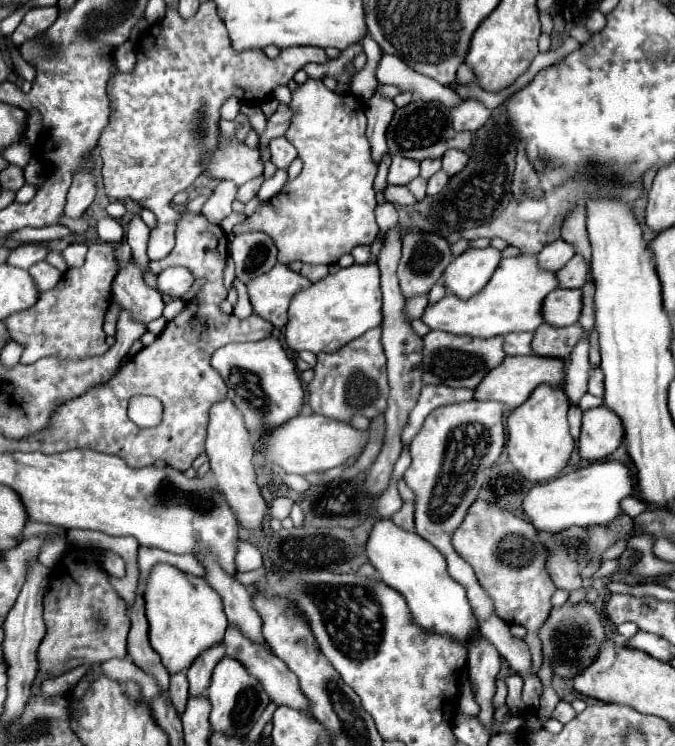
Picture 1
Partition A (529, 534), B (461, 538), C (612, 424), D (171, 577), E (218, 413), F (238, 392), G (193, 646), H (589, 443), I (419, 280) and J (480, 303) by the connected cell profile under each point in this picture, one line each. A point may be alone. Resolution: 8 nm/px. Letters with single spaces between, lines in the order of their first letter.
A B
C H
D G
E
F
I
J

